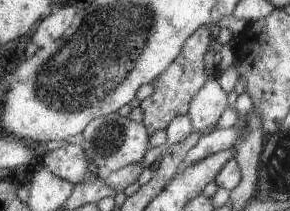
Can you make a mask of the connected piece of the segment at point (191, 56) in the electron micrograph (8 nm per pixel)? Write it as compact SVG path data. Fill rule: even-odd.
M203 26L200 30L196 31L195 35L192 35L191 39L188 39L186 45L183 47L183 54L179 56L171 64L170 67L154 82L154 93L150 95L144 101L141 101L140 108L144 113L144 119L141 122L146 125L151 133L156 131L165 130L172 119L176 119L180 115L186 115L189 111L190 103L194 98L194 95L202 89L202 85L208 81L210 73L206 69L206 61L204 56L208 50L211 40L210 27Z

